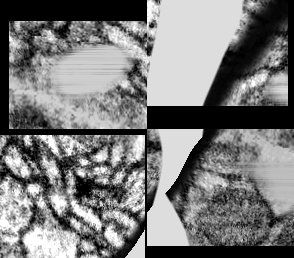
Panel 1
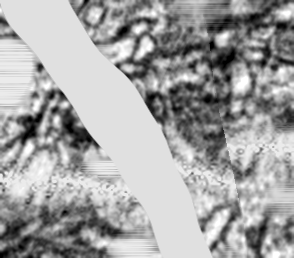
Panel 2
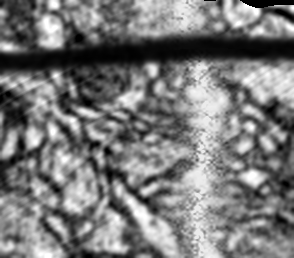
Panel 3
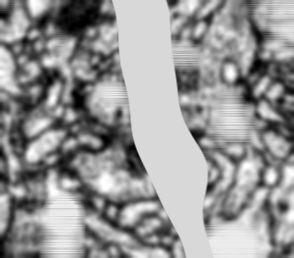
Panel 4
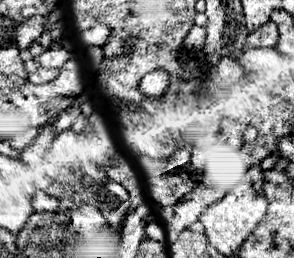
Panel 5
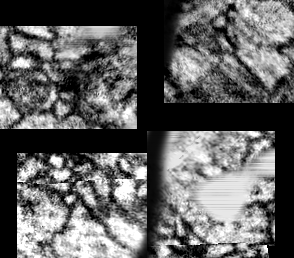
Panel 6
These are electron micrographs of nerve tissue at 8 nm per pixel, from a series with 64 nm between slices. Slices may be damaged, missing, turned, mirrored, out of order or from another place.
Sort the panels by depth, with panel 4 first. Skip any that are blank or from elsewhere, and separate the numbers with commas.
4, 1, 6, 5, 2, 3

